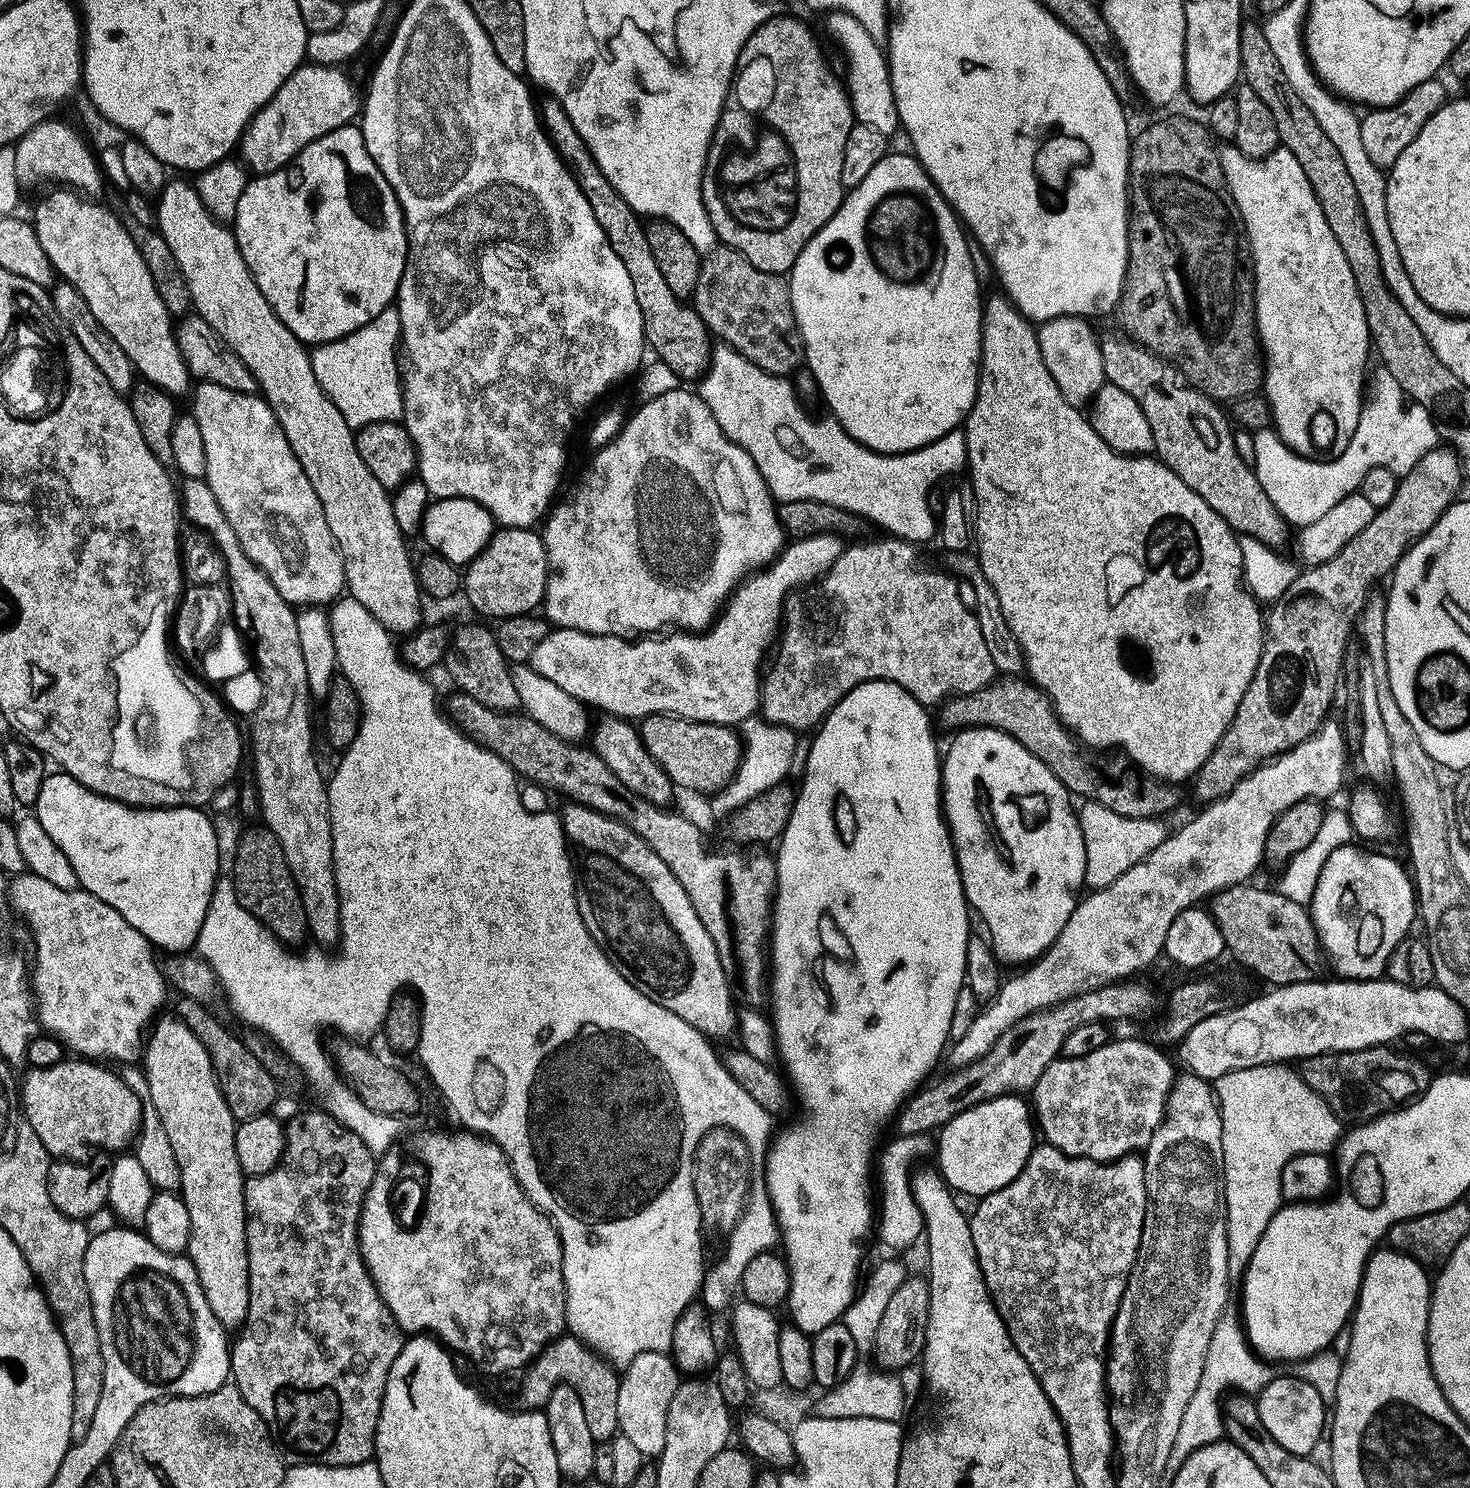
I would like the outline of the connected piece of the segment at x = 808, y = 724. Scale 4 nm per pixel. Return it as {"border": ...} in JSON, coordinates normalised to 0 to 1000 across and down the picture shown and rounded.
{"border":[[[591,362],[590,364],[582,364],[575,368],[574,371],[570,375],[570,378],[567,378],[567,380],[559,390],[561,396],[558,398],[558,407],[556,407],[555,412],[546,411],[544,409],[537,408],[535,409],[535,419],[533,420],[532,427],[529,430],[531,439],[529,440],[525,450],[524,450],[524,446],[518,457],[518,481],[522,486],[527,487],[531,489],[538,489],[542,493],[550,491],[552,493],[553,491],[557,490],[563,482],[563,479],[567,476],[570,475],[578,466],[584,464],[584,461],[598,457],[614,461],[614,464],[618,465],[625,473],[629,474],[632,477],[636,476],[636,473],[637,474],[641,474],[651,468],[665,466],[678,459],[679,452],[676,448],[675,438],[671,431],[671,426],[668,426],[666,413],[662,409],[659,409],[657,405],[654,405],[654,390],[642,383],[640,384],[628,384],[629,379],[626,377],[625,372],[623,372],[625,371],[624,366],[619,366],[617,363],[601,362],[604,363]]]}

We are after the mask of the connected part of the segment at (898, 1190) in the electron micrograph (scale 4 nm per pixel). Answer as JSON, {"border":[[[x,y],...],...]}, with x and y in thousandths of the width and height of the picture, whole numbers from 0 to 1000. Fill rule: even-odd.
{"border":[[[633,762],[620,763],[620,764],[611,763],[605,768],[597,778],[597,789],[600,790],[600,820],[597,821],[601,835],[610,839],[616,840],[620,838],[625,833],[628,833],[630,826],[629,817],[622,805],[620,794],[623,781],[636,772],[636,767]]]}

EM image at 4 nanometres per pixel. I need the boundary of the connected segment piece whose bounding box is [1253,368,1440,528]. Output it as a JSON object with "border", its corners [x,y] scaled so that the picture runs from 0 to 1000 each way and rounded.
{"border":[[[938,248],[932,261],[932,265],[928,274],[927,281],[924,282],[924,289],[922,290],[921,294],[916,298],[916,304],[908,309],[894,310],[884,306],[879,301],[875,300],[874,297],[867,288],[862,288],[856,289],[853,292],[854,294],[854,308],[852,309],[854,316],[854,321],[859,325],[859,328],[861,330],[862,334],[867,339],[867,341],[872,345],[873,349],[877,353],[882,355],[888,355],[894,353],[897,349],[905,345],[910,338],[916,334],[922,333],[927,327],[927,325],[934,315],[944,315],[952,321],[958,320],[962,316],[965,310],[970,305],[979,300],[979,287],[974,279],[967,272],[959,271],[954,259],[949,256],[948,253],[945,249]]]}

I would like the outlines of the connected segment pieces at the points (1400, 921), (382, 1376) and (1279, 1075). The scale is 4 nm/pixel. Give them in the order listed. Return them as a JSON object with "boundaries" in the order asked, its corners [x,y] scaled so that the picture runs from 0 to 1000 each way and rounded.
{"boundaries":[[[[922,569],[905,574],[891,612],[905,653],[918,659],[938,659],[944,654],[946,641],[961,628],[963,621],[964,623],[963,595],[956,581]]],[[[207,747],[199,753],[195,753],[196,764],[192,781],[184,789],[171,791],[167,795],[170,845],[170,883],[163,899],[164,901],[157,904],[157,927],[163,933],[165,940],[167,940],[167,942],[170,942],[170,945],[173,945],[173,948],[176,948],[177,952],[182,956],[182,960],[189,968],[194,982],[202,981],[205,984],[218,984],[222,987],[237,987],[251,983],[255,979],[257,956],[260,950],[263,931],[265,921],[268,921],[268,915],[271,915],[275,907],[276,896],[272,893],[268,883],[263,878],[257,864],[253,861],[250,851],[248,850],[248,843],[245,841],[245,819],[250,800],[257,787],[256,778],[250,772],[246,765],[244,765],[238,759],[231,755],[227,749],[220,747]]],[[[876,716],[835,721],[831,726],[827,726],[826,733],[830,740],[830,751],[833,755],[831,770],[833,799],[835,806],[837,855],[839,858],[844,859],[850,851],[853,840],[856,840],[856,835],[859,835],[859,829],[861,829],[861,824],[864,824],[864,821],[871,815],[874,808],[872,802],[872,786],[875,786],[875,784],[882,777],[905,775],[913,765],[913,753],[905,746],[903,741]]]]}

